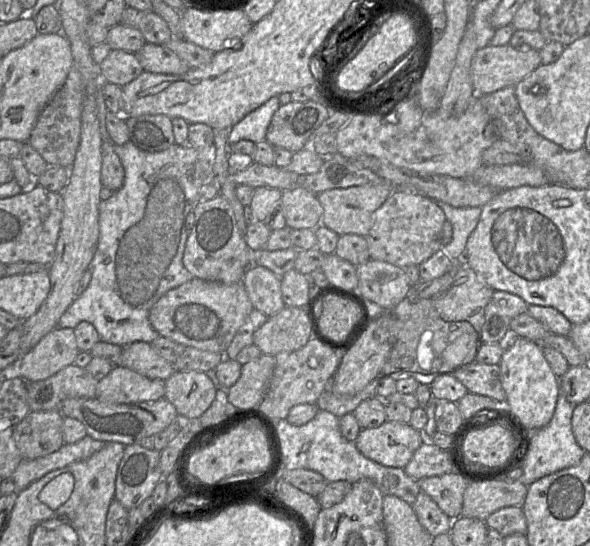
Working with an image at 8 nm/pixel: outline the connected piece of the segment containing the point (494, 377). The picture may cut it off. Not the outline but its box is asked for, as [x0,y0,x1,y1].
[449,361,506,402]

